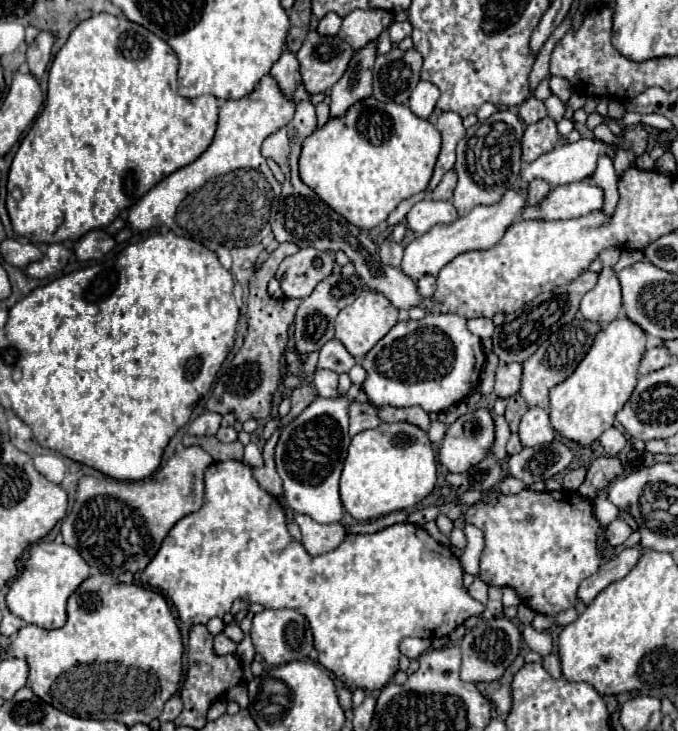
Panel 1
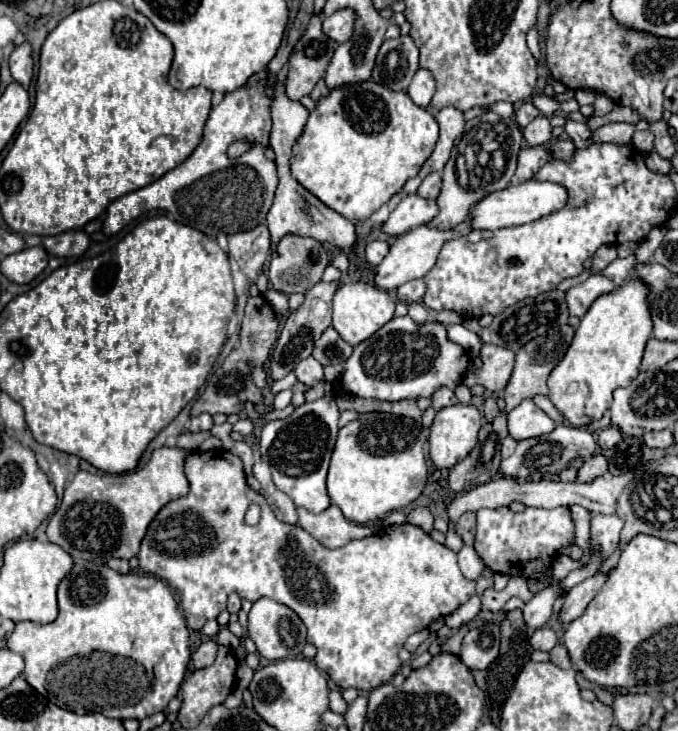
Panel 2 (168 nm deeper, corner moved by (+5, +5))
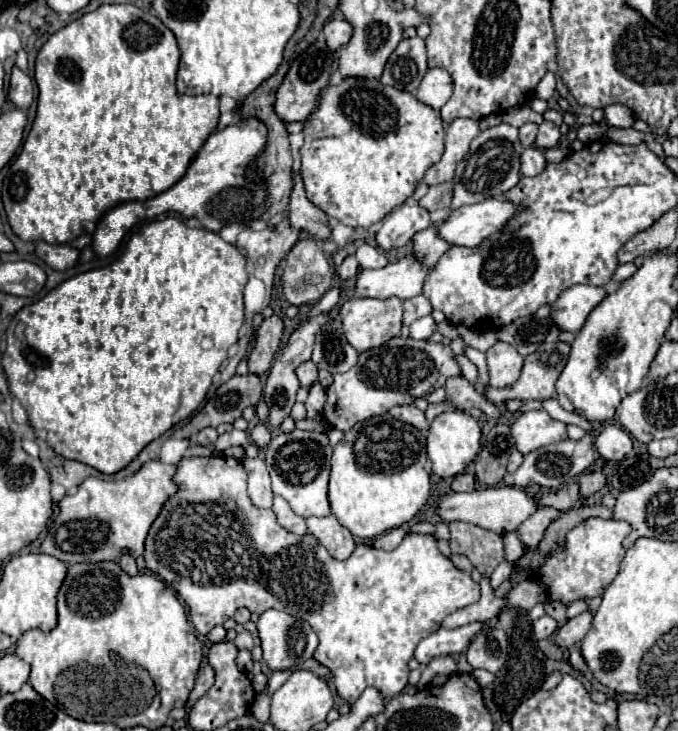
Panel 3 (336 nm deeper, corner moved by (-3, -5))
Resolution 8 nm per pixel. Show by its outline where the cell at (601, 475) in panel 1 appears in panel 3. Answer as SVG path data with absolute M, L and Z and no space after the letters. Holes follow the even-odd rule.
M593 470L593 472L585 472L583 476L579 476L579 486L581 486L581 496L593 496L595 492L599 492L603 486L607 484L607 478L601 470Z

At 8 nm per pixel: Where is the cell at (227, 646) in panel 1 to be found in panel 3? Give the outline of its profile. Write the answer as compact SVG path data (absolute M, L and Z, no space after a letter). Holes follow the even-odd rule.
M203 664L201 670L199 670L199 676L197 676L197 682L195 682L195 688L189 696L189 702L187 706L193 706L197 698L201 698L211 686L213 686L213 680L215 680L215 670L209 666L209 664Z

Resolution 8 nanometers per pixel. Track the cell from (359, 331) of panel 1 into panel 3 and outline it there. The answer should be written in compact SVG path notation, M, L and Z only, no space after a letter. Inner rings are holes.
M349 298L345 304L339 308L339 316L343 322L343 332L347 342L357 350L365 352L369 348L377 348L383 342L395 338L401 334L401 324L403 324L403 302L399 298L389 298L389 300L377 300L377 298Z

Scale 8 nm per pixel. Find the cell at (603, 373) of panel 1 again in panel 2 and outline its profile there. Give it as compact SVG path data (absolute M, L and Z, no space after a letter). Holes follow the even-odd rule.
M631 278L617 290L599 296L581 318L571 346L547 382L549 400L573 426L587 426L591 420L599 420L611 406L613 390L629 386L639 374L641 356L653 332L647 296L649 286L639 278Z

